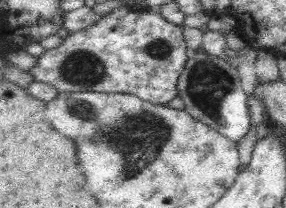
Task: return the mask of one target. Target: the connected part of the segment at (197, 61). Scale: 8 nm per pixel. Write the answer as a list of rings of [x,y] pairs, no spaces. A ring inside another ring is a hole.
[[[206,50],[195,51],[191,54],[187,70],[183,73],[179,90],[180,97],[186,104],[185,110],[195,118],[207,122],[236,144],[248,136],[252,128],[252,116],[248,104],[250,94],[244,90],[238,66],[232,65],[224,58],[209,54]]]

